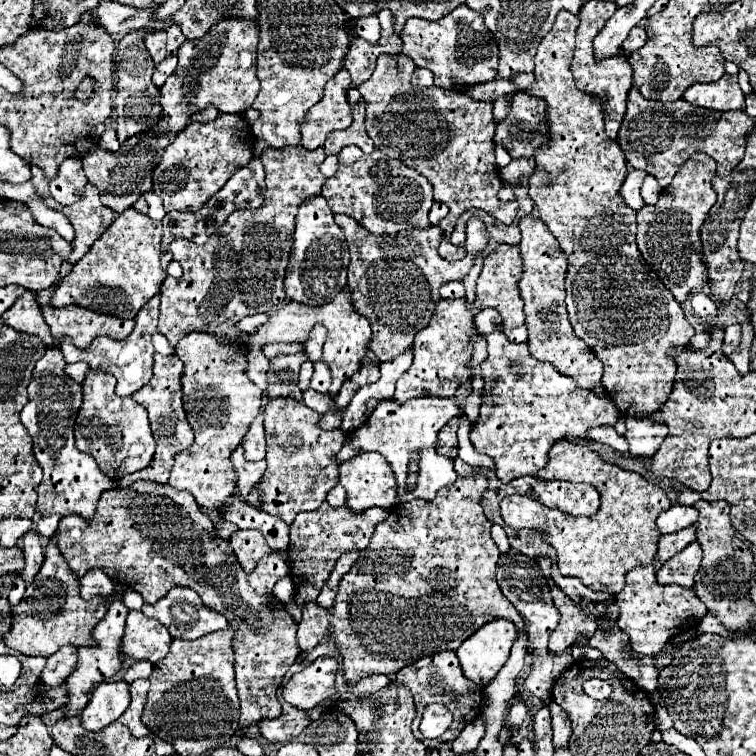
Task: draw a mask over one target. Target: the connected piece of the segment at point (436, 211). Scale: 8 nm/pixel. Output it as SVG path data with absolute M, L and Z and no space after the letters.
M433 203L433 209L429 211L429 221L431 221L431 225L437 225L447 213L449 213L447 205L443 205L443 203Z

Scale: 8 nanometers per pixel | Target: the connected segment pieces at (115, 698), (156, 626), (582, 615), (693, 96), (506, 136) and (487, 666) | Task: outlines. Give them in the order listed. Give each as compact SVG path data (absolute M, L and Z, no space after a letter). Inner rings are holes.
M125 681L97 685L87 707L81 713L81 723L87 731L101 731L117 721L129 705L129 685Z
M129 611L121 643L123 653L135 661L143 659L157 663L169 651L169 635L165 627L151 617L145 617L141 611Z
M551 577L547 579L549 579L555 607L561 613L561 621L549 637L549 651L563 653L573 645L577 637L593 637L597 631L597 621L595 617L591 617L591 613L585 613L583 609L579 609L579 605L575 605L573 599L569 599L559 587L555 587Z
M723 75L715 83L695 83L691 85L685 95L685 101L705 107L705 109L717 109L717 111L733 111L733 109L743 109L745 95L739 89L737 75Z
M517 91L511 99L511 115L497 123L495 145L505 147L505 151L517 157L533 157L535 149L545 141L545 103L543 99L529 97L525 91Z
M505 619L483 625L457 649L463 675L481 687L491 683L495 673L507 661L507 655L515 643L515 635L517 627Z

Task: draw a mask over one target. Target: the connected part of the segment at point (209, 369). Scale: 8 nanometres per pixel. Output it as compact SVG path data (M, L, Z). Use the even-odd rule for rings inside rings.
M189 333L179 345L177 355L183 361L183 405L187 413L187 421L195 433L195 443L175 455L175 463L171 469L169 485L175 489L187 489L199 507L209 509L211 513L223 505L223 501L233 495L235 489L235 467L231 467L231 453L239 447L245 437L249 425L261 409L263 391L245 375L245 345L243 343L219 343L209 333Z

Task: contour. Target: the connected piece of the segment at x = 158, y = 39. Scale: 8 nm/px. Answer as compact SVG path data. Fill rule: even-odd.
M151 31L145 35L143 41L145 41L155 65L161 63L165 59L165 31Z

